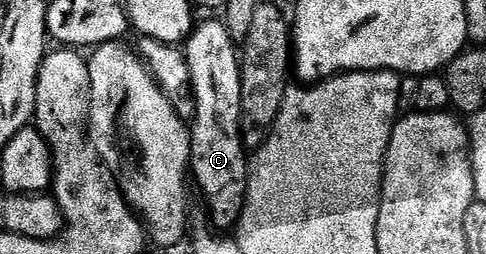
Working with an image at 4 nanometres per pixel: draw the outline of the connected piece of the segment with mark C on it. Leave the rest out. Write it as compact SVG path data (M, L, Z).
M201 20L184 42L183 52L189 68L189 83L192 100L197 100L197 110L193 113L190 132L191 177L197 180L205 201L209 204L208 216L218 230L229 231L236 226L245 206L245 190L249 188L247 176L247 150L243 144L241 131L241 63L239 49L228 33L222 20Z

